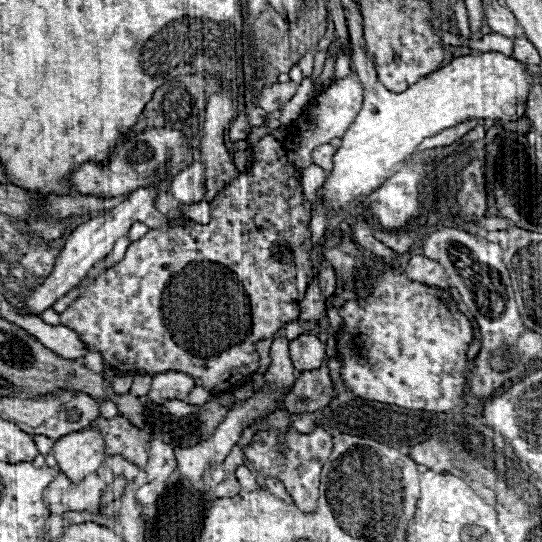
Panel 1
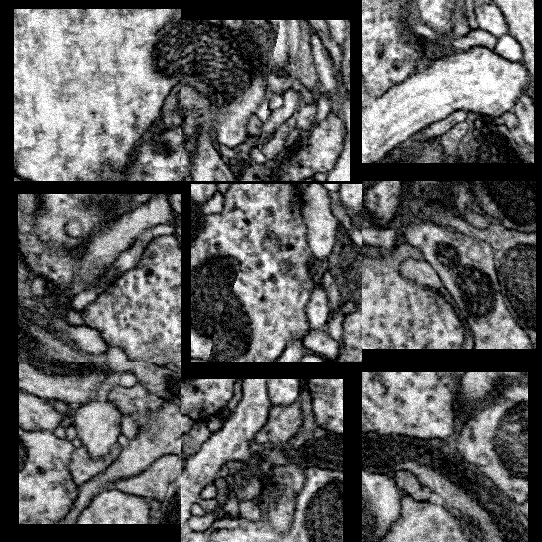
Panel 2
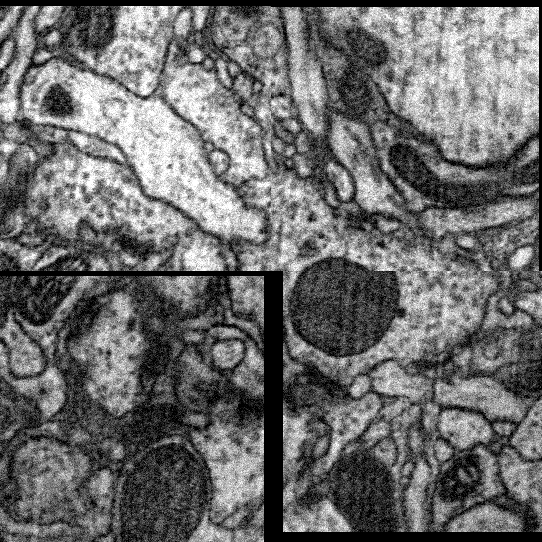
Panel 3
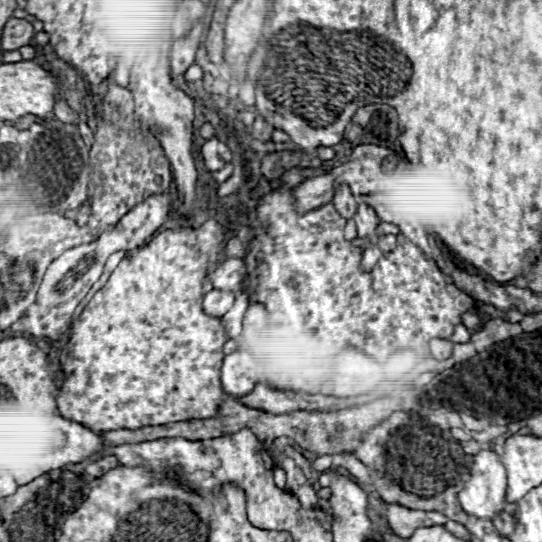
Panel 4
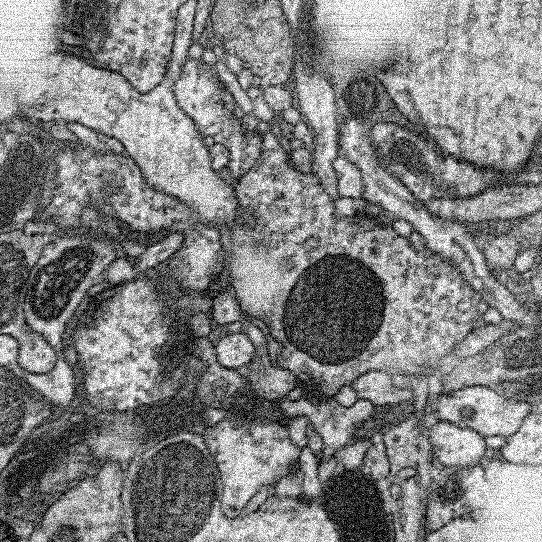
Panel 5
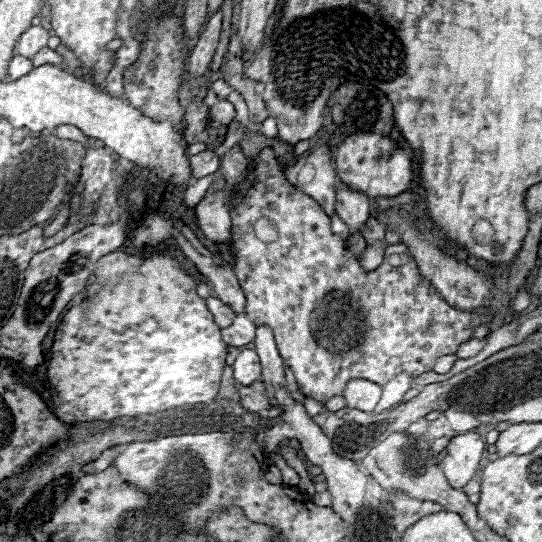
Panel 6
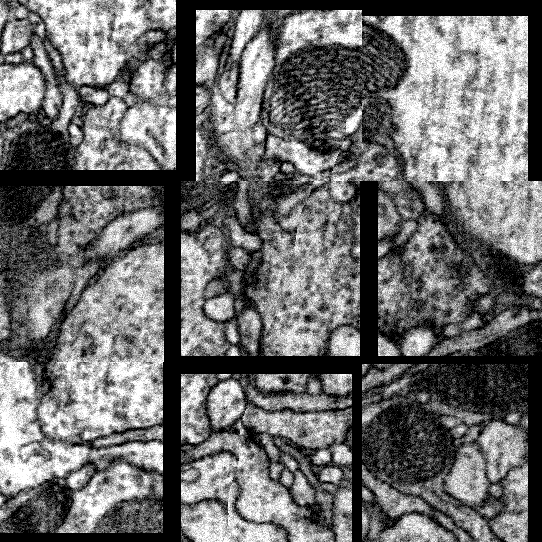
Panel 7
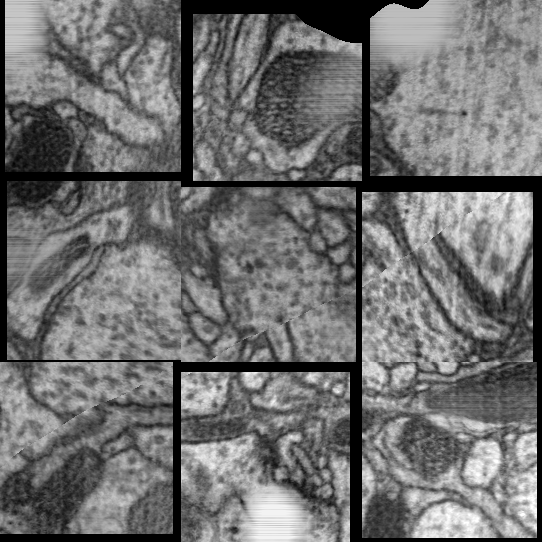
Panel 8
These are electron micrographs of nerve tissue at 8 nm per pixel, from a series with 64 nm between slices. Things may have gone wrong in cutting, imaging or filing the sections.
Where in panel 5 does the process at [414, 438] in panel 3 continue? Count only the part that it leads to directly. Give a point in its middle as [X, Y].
[408, 521]

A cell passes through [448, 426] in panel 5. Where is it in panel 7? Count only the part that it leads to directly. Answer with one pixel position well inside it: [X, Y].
[468, 482]

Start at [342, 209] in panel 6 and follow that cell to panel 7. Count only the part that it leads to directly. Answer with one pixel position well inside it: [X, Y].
[384, 219]

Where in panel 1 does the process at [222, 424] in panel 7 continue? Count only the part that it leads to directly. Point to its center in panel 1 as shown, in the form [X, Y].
[306, 352]

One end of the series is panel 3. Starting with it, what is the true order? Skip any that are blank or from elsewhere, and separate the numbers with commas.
3, 5, 1, 2, 6, 8, 4, 7

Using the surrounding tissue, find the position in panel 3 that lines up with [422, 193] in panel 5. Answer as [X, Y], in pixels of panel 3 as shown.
[419, 200]

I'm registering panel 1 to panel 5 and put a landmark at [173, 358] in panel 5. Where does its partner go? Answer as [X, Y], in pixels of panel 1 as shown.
[368, 358]

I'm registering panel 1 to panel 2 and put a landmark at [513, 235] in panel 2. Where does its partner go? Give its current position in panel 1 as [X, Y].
[524, 233]

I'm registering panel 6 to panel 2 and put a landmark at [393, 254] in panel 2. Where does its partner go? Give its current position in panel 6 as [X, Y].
[129, 260]

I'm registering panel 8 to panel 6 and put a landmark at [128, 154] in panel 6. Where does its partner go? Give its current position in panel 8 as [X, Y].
[126, 139]

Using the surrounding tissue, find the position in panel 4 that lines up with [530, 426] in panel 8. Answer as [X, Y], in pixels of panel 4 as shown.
[531, 426]

